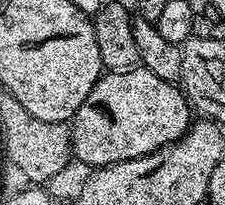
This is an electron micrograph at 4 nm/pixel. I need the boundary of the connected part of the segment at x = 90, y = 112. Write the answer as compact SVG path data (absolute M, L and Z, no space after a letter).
M143 67L125 69L123 73L106 71L99 77L96 87L92 87L88 99L80 103L76 115L69 122L70 151L75 162L83 161L89 167L136 159L178 141L185 135L191 120L192 106L185 92L175 82L165 82Z

